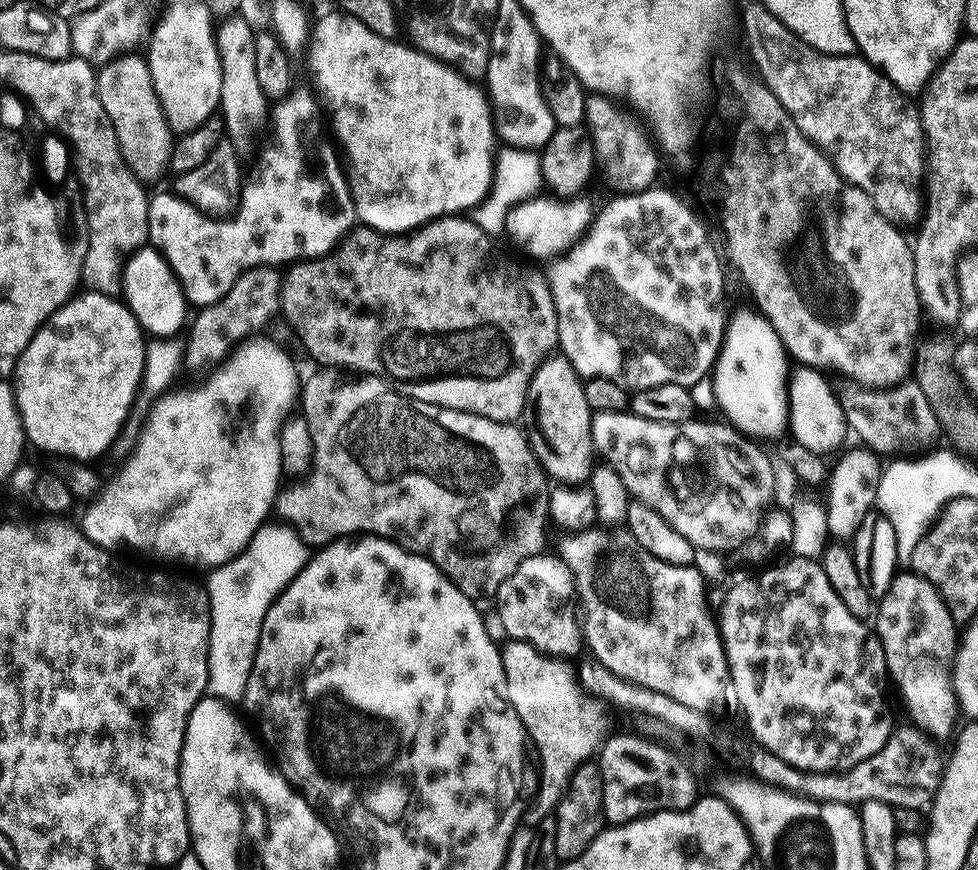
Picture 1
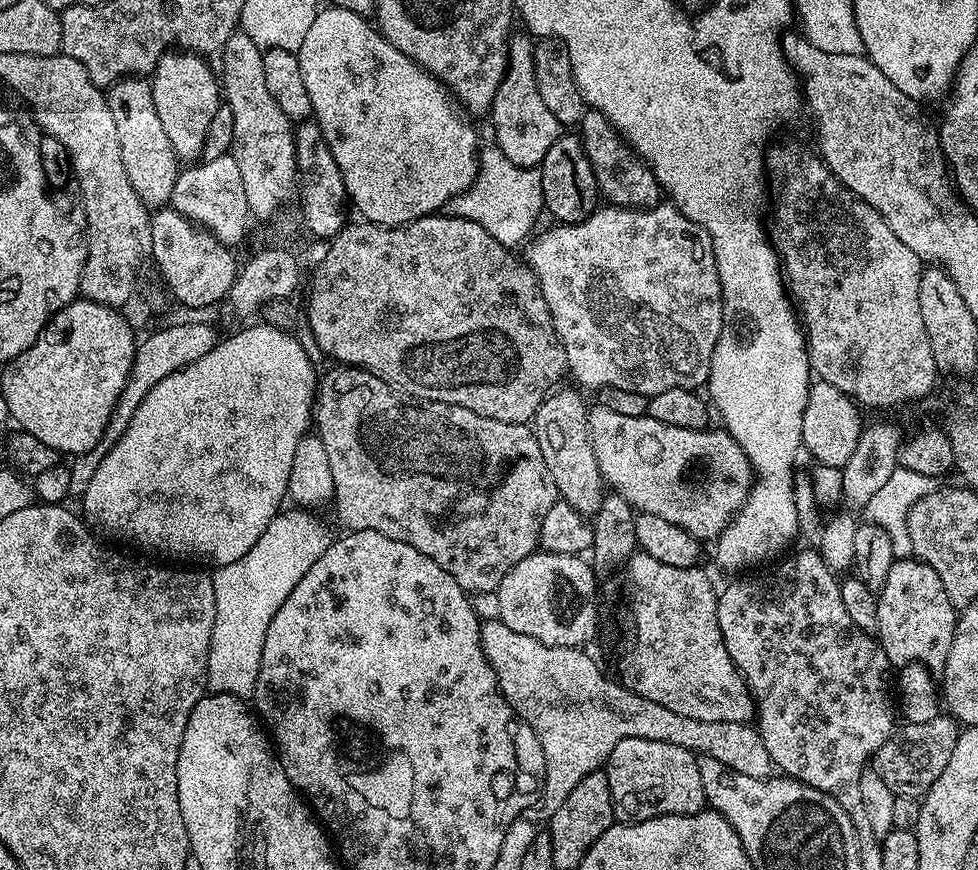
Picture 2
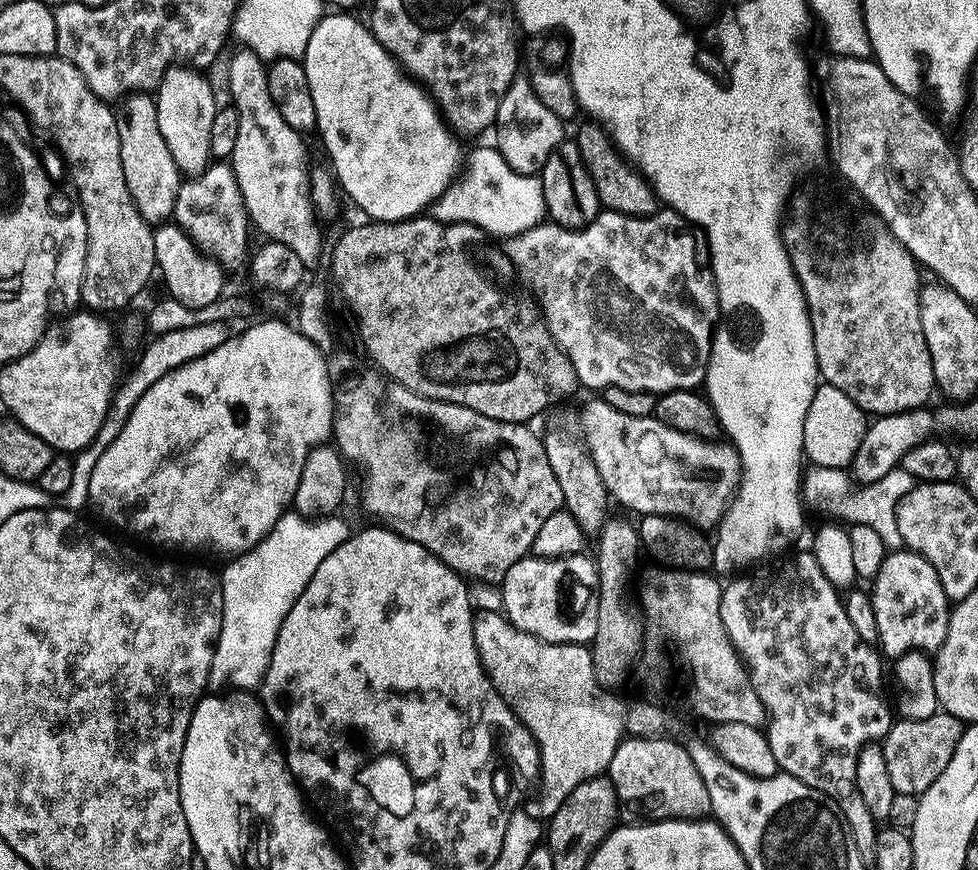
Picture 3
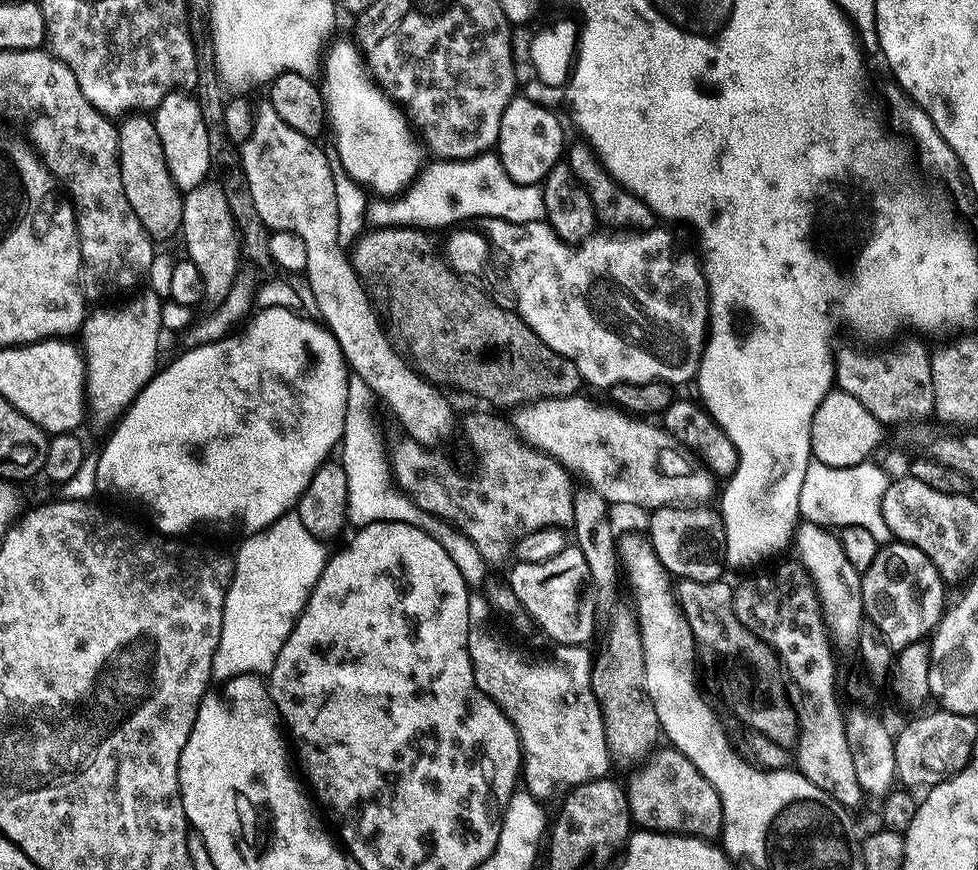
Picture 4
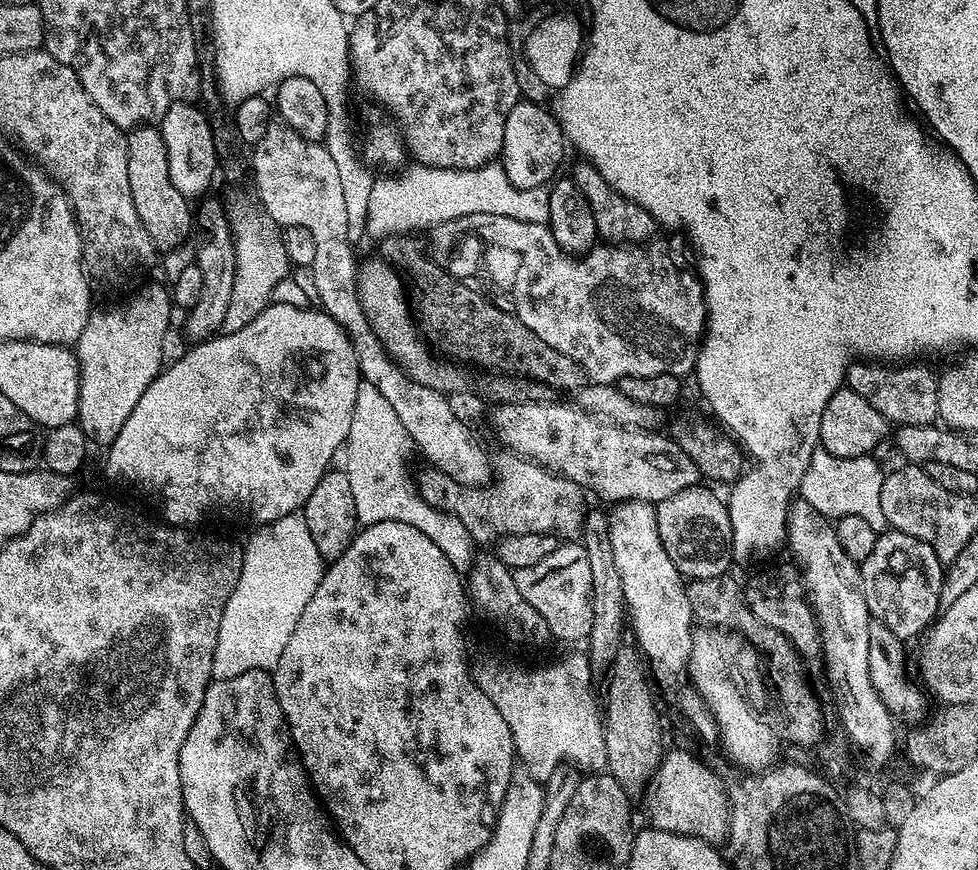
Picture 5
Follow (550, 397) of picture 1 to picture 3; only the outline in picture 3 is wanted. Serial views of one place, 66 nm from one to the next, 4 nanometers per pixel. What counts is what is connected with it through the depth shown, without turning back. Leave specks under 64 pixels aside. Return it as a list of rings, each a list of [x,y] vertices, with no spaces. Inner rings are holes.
[[[564,432],[543,433],[546,458],[550,458],[550,470],[554,470],[554,478],[558,478],[558,486],[562,486],[564,508],[574,518],[585,537],[599,537],[604,528],[605,520],[609,519],[608,504],[610,497],[606,486],[602,482],[602,474],[594,466],[591,456],[588,455],[583,443]]]

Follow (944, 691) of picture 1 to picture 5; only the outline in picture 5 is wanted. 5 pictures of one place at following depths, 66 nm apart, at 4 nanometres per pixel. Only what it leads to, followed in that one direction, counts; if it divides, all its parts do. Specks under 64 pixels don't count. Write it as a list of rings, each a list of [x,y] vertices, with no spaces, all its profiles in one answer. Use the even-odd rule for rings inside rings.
[[[881,531],[859,570],[871,619],[882,622],[895,636],[919,637],[936,619],[946,568],[926,542],[905,532]]]

